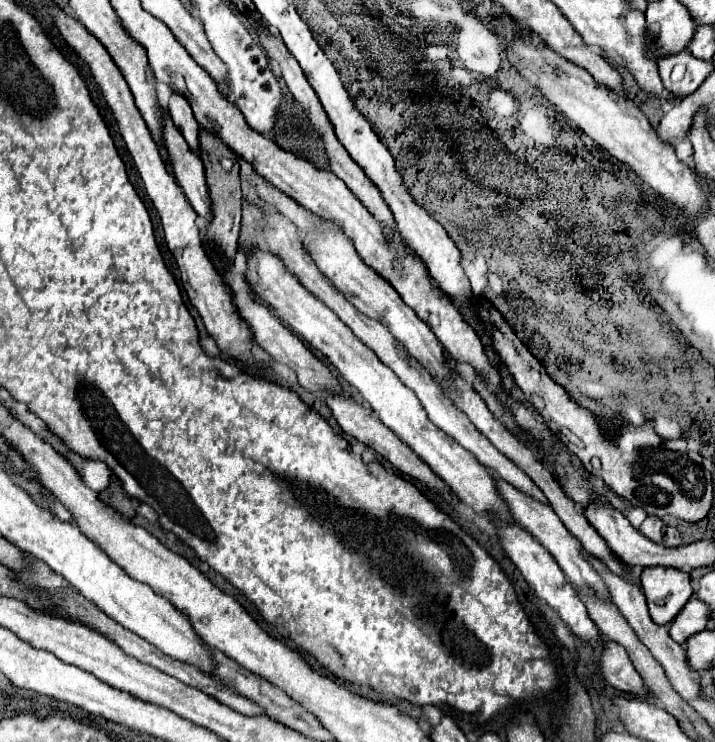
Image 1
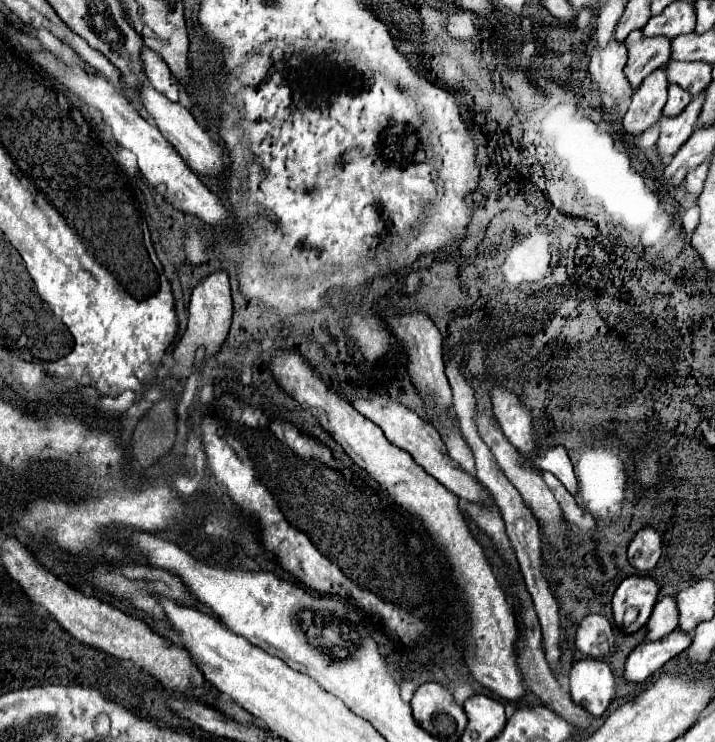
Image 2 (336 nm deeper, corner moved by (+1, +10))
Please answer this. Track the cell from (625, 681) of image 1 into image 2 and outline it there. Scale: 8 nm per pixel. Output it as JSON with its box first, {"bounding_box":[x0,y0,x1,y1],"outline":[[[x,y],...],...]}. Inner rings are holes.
{"bounding_box":[575,614,615,658],"outline":[[[589,614],[575,632],[575,646],[589,658],[605,658],[615,652],[611,622],[599,614]]]}

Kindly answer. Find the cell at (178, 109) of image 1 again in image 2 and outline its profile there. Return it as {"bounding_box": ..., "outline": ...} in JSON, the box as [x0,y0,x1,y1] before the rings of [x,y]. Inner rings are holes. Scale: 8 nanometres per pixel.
{"bounding_box":[141,46,177,100],"outline":[[[143,46],[141,60],[143,60],[143,72],[149,78],[149,84],[157,92],[165,94],[169,100],[177,100],[177,84],[173,82],[171,72],[169,72],[167,64],[163,62],[163,58],[159,58],[159,54],[155,54],[153,50]]]}

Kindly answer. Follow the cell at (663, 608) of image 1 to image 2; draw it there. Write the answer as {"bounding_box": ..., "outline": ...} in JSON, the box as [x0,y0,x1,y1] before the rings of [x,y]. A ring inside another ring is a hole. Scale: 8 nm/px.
{"bounding_box":[613,576,659,634],"outline":[[[641,576],[625,578],[613,594],[613,620],[615,620],[615,624],[625,634],[633,634],[639,628],[643,628],[645,622],[649,620],[655,600],[657,600],[657,592],[659,592],[659,588],[653,578],[641,578]],[[629,606],[635,608],[639,614],[627,628],[623,628],[623,614]]]}

